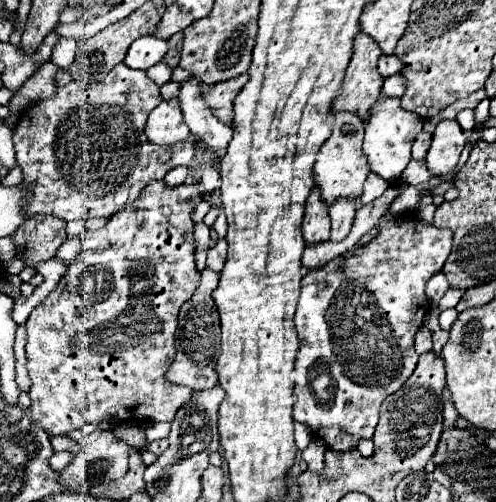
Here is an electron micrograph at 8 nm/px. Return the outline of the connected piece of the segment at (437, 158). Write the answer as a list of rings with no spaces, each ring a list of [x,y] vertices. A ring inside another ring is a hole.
[[[443,119],[433,131],[433,143],[425,157],[431,175],[443,175],[451,171],[457,165],[465,143],[467,133],[461,129],[461,125],[455,119]]]

